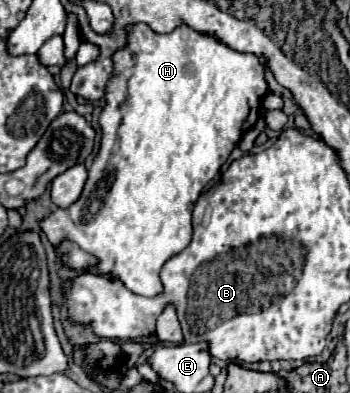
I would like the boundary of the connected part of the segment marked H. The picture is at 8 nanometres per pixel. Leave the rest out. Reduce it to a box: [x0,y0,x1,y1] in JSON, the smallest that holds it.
[40,23,268,297]

